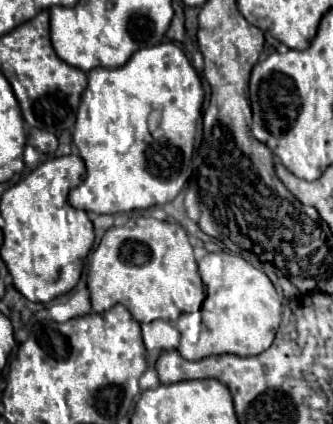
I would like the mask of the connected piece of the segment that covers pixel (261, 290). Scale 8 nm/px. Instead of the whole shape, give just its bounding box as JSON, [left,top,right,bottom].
[178,232,282,360]

